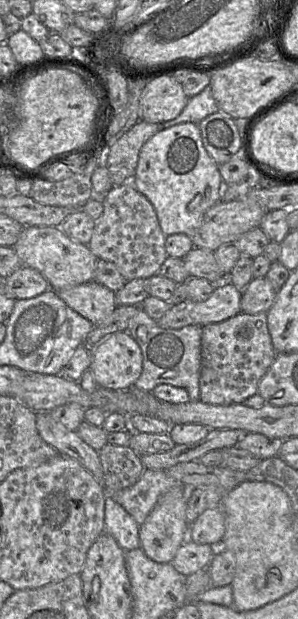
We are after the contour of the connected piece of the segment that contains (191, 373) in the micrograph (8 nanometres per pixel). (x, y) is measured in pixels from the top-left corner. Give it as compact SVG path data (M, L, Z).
M142 309L130 321L129 334L141 348L143 370L135 387L153 392L160 384L169 384L187 390L190 399L200 400L201 335L202 326L189 325L180 329L164 329Z

